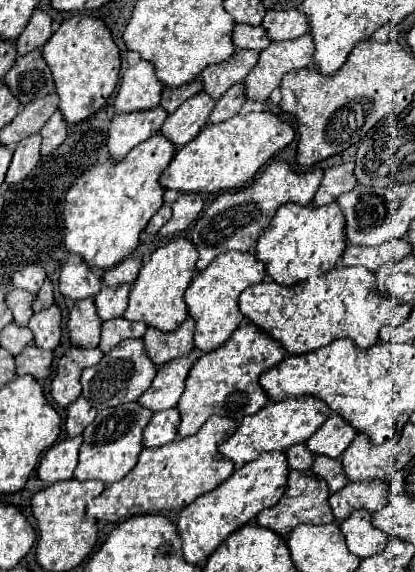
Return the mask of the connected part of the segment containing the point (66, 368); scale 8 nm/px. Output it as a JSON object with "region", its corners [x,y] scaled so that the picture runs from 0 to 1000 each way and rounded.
{"region":[[[169,608],[140,633],[135,657],[125,664],[125,696],[140,710],[159,713],[193,692],[193,654],[207,640],[227,640],[246,629],[246,615],[236,608],[198,612],[198,608]]]}

